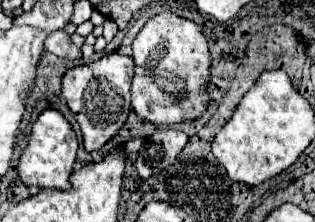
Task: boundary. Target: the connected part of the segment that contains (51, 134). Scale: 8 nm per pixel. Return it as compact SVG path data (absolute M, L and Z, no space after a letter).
M44 109L32 127L30 143L24 149L18 163L22 183L40 189L70 189L70 173L76 163L76 151L78 151L76 131L66 121L66 117L58 109Z

